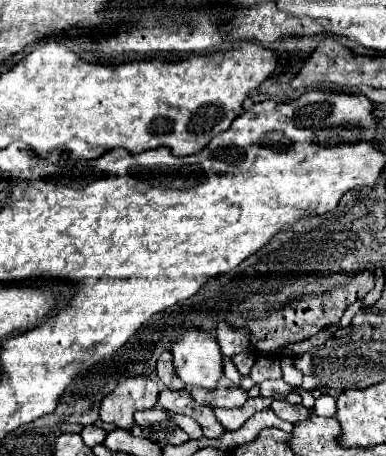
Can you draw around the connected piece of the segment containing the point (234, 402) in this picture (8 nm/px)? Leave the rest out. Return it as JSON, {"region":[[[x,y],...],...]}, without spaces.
{"region":[[[221,377],[217,391],[191,389],[191,395],[199,405],[209,407],[243,407],[243,403],[249,399],[249,393],[235,387],[227,377]]]}

